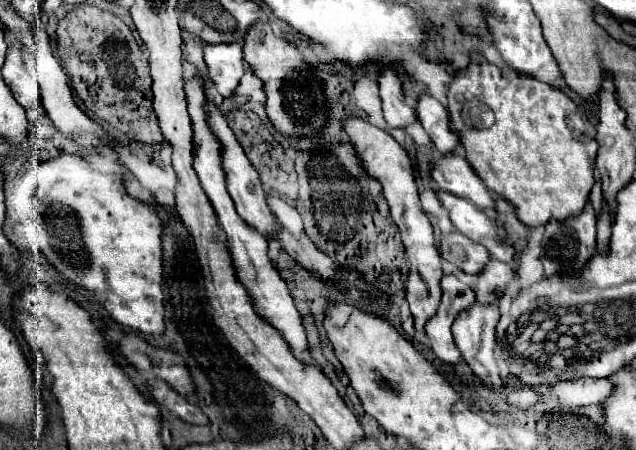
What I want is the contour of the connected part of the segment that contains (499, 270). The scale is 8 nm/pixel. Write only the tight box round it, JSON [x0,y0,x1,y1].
[474,258,514,302]

